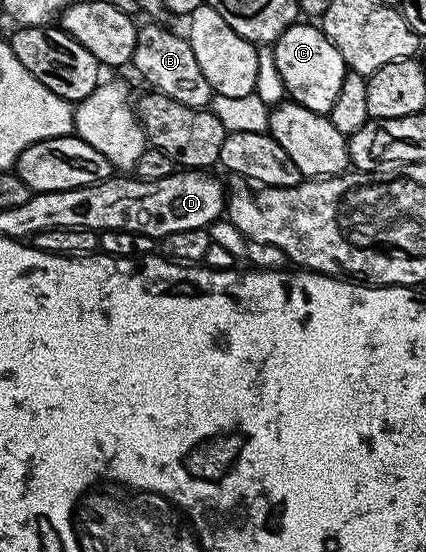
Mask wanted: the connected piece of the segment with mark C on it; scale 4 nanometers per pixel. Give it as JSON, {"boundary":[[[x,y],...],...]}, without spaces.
{"boundary":[[[296,22],[289,25],[281,34],[281,38],[275,41],[273,47],[275,50],[275,58],[277,71],[281,74],[281,81],[286,88],[286,95],[292,101],[301,106],[305,106],[314,112],[324,114],[330,113],[333,102],[337,102],[337,94],[341,94],[341,82],[345,82],[345,74],[349,71],[347,63],[341,58],[341,54],[337,54],[337,46],[333,46],[333,42],[329,42],[329,38],[323,32],[322,27],[313,25],[314,23],[305,22],[302,24]]]}

